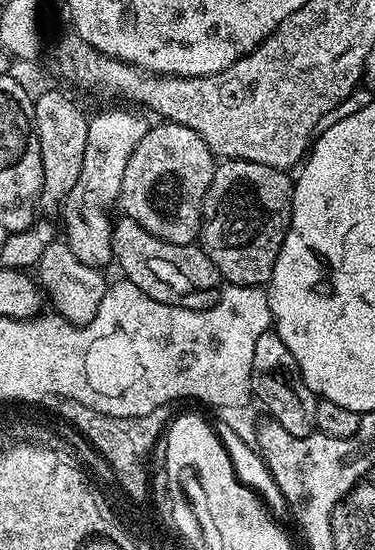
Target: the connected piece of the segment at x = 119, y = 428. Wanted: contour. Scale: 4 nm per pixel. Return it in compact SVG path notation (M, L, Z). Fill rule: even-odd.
M58 399L55 412L106 460L107 466L114 472L118 486L130 501L143 498L145 500L150 495L149 455L156 444L158 447L163 433L170 425L170 405L158 406L157 409L151 410L151 414L139 414L139 418L115 418L111 414L99 414L99 410L83 406L83 402Z

